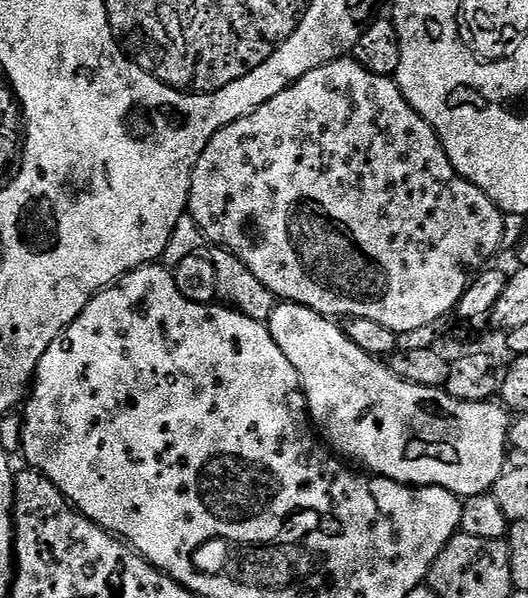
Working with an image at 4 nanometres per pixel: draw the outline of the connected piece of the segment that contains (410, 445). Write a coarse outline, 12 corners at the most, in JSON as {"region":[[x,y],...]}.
{"region":[[331,317],[266,323],[331,449],[473,498],[509,411],[404,382]]}

